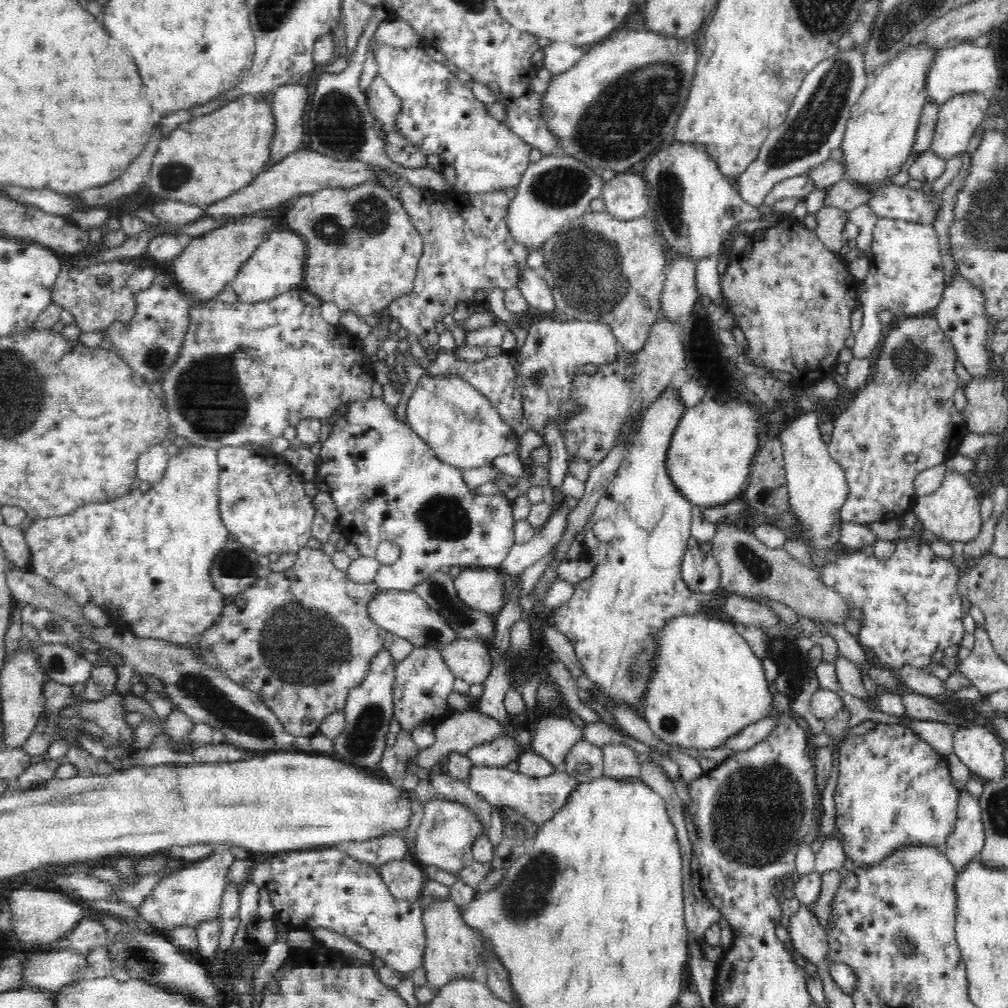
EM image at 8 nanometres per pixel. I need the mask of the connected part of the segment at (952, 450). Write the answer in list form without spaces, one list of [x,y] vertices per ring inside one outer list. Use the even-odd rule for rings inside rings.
[[[925,315],[924,317],[906,317],[905,320],[900,320],[891,326],[880,353],[878,354],[878,364],[874,364],[874,372],[864,387],[857,390],[857,393],[851,401],[847,402],[847,407],[843,412],[838,414],[833,421],[833,431],[831,440],[827,444],[829,453],[832,458],[842,467],[845,472],[850,494],[842,506],[840,517],[843,522],[853,524],[866,525],[874,522],[888,522],[897,518],[900,520],[908,511],[913,510],[915,504],[914,480],[916,476],[928,468],[936,465],[942,465],[949,457],[957,453],[958,443],[960,439],[967,433],[967,427],[964,422],[965,413],[962,413],[954,407],[954,392],[958,390],[958,376],[955,374],[954,364],[958,361],[957,352],[951,343],[951,340],[945,335],[941,329],[939,322],[933,315]]]

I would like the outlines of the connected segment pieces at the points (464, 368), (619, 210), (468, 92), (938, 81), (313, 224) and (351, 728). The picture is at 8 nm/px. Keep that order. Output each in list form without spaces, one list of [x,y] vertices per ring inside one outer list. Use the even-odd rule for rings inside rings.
[[[540,321],[528,328],[522,348],[502,352],[495,357],[469,361],[454,357],[452,352],[438,352],[435,359],[426,363],[430,377],[452,375],[468,382],[492,403],[501,420],[511,427],[515,436],[536,430],[544,436],[544,428],[560,418],[560,404],[572,398],[573,382],[586,364],[605,366],[615,362],[620,346],[606,324],[567,321]]]
[[[634,170],[617,173],[604,186],[601,194],[606,211],[614,218],[632,220],[650,213],[647,182]]]
[[[376,45],[373,55],[380,75],[396,96],[400,97],[401,106],[396,116],[396,126],[400,133],[424,150],[424,155],[439,155],[444,164],[452,164],[456,171],[454,188],[472,193],[491,193],[495,190],[518,186],[524,171],[530,164],[530,145],[525,144],[514,134],[505,122],[494,119],[486,110],[486,104],[478,101],[471,87],[471,80],[461,74],[450,71],[444,64],[433,60],[422,45],[412,47],[395,47]]]
[[[972,42],[951,43],[938,49],[931,70],[928,70],[926,78],[926,94],[928,101],[934,101],[938,105],[944,104],[956,94],[968,94],[972,92],[994,94],[994,88],[998,86],[998,68],[994,60],[994,48],[982,48]]]
[[[364,182],[352,190],[324,188],[300,195],[292,201],[284,220],[286,228],[306,240],[308,260],[303,282],[323,302],[334,302],[340,311],[352,311],[359,318],[378,316],[380,310],[412,292],[423,254],[423,240],[399,200],[383,186]]]
[[[384,648],[371,660],[366,678],[348,694],[343,712],[346,719],[344,732],[333,740],[332,754],[342,763],[367,770],[368,773],[380,771],[383,753],[387,747],[387,735],[393,719],[393,678],[396,662]]]

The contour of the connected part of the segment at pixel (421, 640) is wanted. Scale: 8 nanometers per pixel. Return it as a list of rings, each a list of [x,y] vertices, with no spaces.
[[[379,590],[378,594],[368,602],[368,614],[380,628],[392,634],[392,638],[400,637],[409,640],[415,647],[428,647],[440,650],[448,642],[454,641],[455,636],[446,619],[438,611],[428,606],[428,603],[416,594],[414,590],[399,592],[398,590]]]

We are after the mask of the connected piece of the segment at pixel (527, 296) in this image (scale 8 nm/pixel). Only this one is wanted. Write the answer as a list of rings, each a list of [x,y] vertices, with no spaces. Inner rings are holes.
[[[526,266],[524,270],[521,270],[521,282],[518,288],[528,305],[536,308],[536,312],[540,312],[540,316],[557,313],[552,291],[541,273]]]

